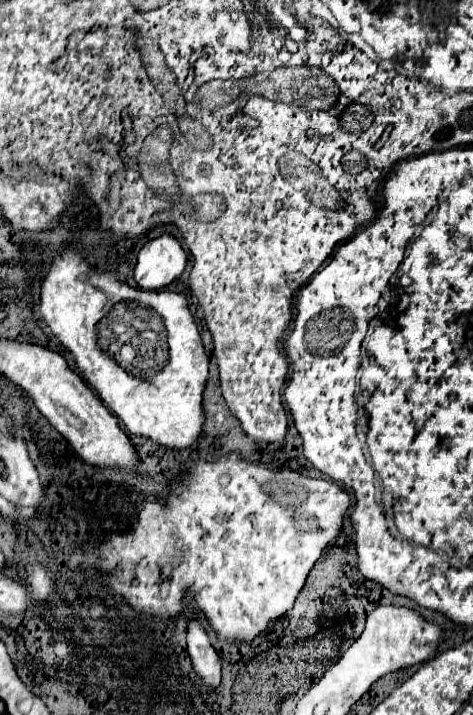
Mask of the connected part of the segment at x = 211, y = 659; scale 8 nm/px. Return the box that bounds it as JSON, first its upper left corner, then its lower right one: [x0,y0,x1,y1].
[187,619,221,687]

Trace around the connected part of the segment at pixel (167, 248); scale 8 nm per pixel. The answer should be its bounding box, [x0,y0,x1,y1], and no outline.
[135,233,187,291]

